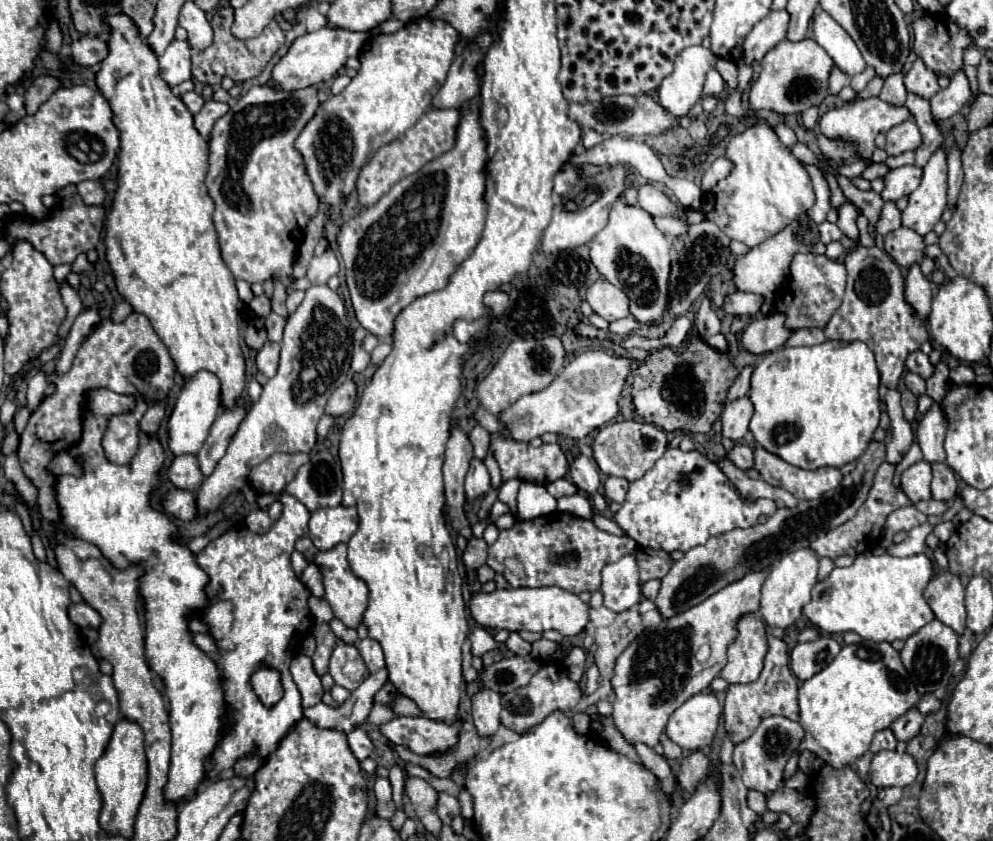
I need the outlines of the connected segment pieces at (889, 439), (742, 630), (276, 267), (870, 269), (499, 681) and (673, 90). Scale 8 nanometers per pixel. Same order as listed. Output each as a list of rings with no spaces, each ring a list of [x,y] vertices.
[[[888,390],[886,394],[886,408],[888,408],[888,416],[890,416],[890,426],[886,430],[886,458],[888,464],[898,464],[904,454],[910,450],[914,434],[910,424],[904,420],[902,416],[902,408],[900,408],[900,392],[898,390]]]
[[[744,614],[736,622],[738,636],[728,646],[728,664],[720,676],[730,684],[754,682],[762,672],[762,662],[768,652],[768,626],[756,614]]]
[[[254,86],[242,96],[234,108],[230,108],[212,128],[208,140],[208,174],[206,188],[216,204],[214,226],[218,232],[218,242],[222,258],[236,280],[264,282],[278,276],[284,286],[292,282],[290,272],[294,266],[296,250],[302,242],[302,232],[310,218],[318,212],[318,196],[314,194],[310,178],[306,178],[302,156],[294,150],[294,140],[302,132],[302,126],[314,116],[318,108],[318,98],[314,88],[304,88],[296,92],[280,92],[272,86]]]
[[[878,246],[852,250],[846,260],[848,284],[842,306],[834,312],[824,328],[828,340],[854,342],[862,340],[876,356],[880,382],[888,388],[896,388],[900,374],[904,372],[906,354],[918,350],[928,340],[926,324],[914,314],[904,300],[904,276],[900,266]]]
[[[508,656],[500,662],[494,662],[482,668],[482,674],[466,684],[466,694],[472,698],[482,688],[490,688],[498,694],[512,692],[520,686],[526,686],[538,670],[538,662],[532,656]]]
[[[704,46],[682,50],[674,62],[674,72],[658,88],[660,106],[674,118],[688,116],[692,106],[702,98],[704,78],[714,64],[716,56]]]

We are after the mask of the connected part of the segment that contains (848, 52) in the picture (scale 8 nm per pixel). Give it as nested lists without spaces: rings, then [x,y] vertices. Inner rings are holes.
[[[816,8],[812,18],[812,38],[818,46],[822,46],[828,56],[834,60],[836,66],[840,66],[848,76],[854,76],[866,68],[866,62],[854,44],[854,40],[848,36],[848,32],[822,8]]]

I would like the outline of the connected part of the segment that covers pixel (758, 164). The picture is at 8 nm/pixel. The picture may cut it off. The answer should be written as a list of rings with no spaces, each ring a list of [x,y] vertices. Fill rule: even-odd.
[[[758,120],[746,132],[730,138],[726,156],[734,162],[734,170],[726,176],[726,188],[706,192],[702,210],[728,238],[740,240],[748,248],[758,246],[814,206],[816,198],[808,172],[764,120]]]

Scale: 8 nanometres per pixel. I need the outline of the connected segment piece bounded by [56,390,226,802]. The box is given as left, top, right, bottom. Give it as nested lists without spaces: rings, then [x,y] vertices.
[[[92,390],[88,394],[86,402],[86,418],[84,418],[84,432],[80,442],[70,450],[70,454],[82,464],[84,476],[58,476],[56,480],[56,492],[58,492],[58,506],[62,514],[62,526],[68,534],[74,538],[80,538],[84,542],[90,542],[100,548],[100,552],[118,568],[128,568],[132,564],[144,566],[144,576],[140,578],[140,596],[146,602],[146,662],[152,666],[152,670],[164,680],[166,696],[170,700],[170,728],[172,728],[172,762],[168,772],[168,784],[164,788],[166,800],[178,802],[180,798],[190,796],[198,784],[206,776],[206,762],[210,754],[214,752],[214,746],[218,742],[218,730],[222,726],[222,714],[226,710],[226,704],[222,702],[222,682],[218,674],[218,666],[202,652],[194,642],[190,642],[190,630],[188,620],[198,610],[206,608],[206,592],[204,586],[208,582],[206,572],[194,562],[194,556],[190,550],[180,546],[178,542],[172,542],[172,532],[176,532],[176,526],[166,518],[166,514],[156,512],[150,508],[150,492],[152,486],[158,482],[158,470],[164,462],[164,452],[158,440],[140,434],[140,448],[138,454],[132,458],[130,464],[118,466],[106,460],[104,450],[100,446],[106,422],[114,414],[122,414],[134,408],[134,398],[114,394],[110,390]]]

